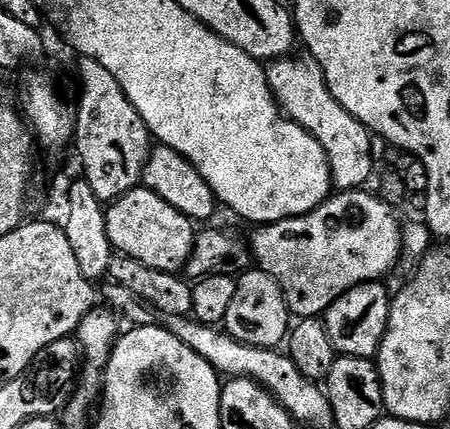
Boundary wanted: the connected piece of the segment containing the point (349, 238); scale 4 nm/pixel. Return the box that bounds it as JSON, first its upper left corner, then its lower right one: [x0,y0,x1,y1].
[251,190,403,317]

